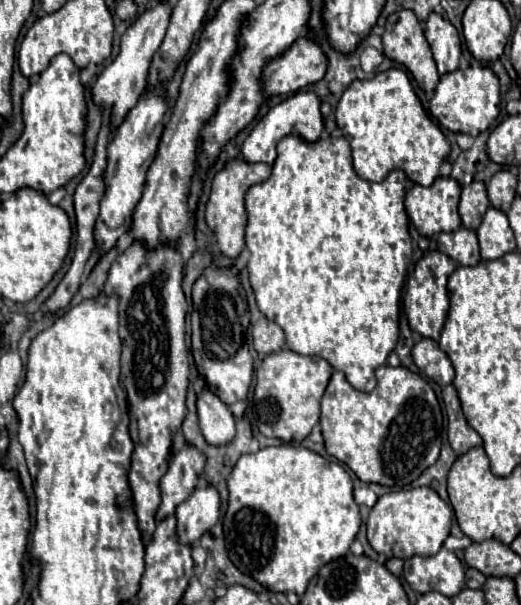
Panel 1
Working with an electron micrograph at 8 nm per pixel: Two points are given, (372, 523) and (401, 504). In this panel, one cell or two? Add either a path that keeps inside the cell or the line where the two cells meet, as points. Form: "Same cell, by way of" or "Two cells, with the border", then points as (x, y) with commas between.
Same cell, by way of (382, 505)

